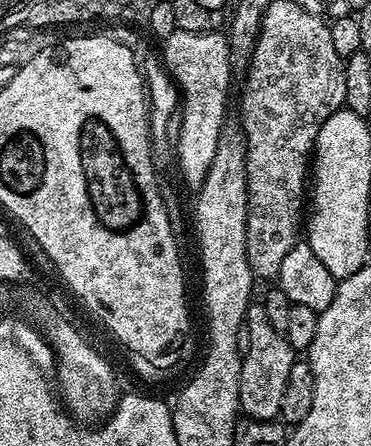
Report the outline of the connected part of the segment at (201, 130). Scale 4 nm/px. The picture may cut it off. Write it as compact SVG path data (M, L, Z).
M177 28L174 34L170 34L170 38L163 40L162 48L164 48L164 50L162 49L163 65L182 93L182 111L178 116L180 119L180 135L175 137L174 140L178 172L180 170L181 174L188 180L202 182L210 170L210 164L214 162L214 150L218 150L218 138L226 123L224 111L228 108L228 83L234 79L228 38L223 31L219 32L219 30L187 32Z

